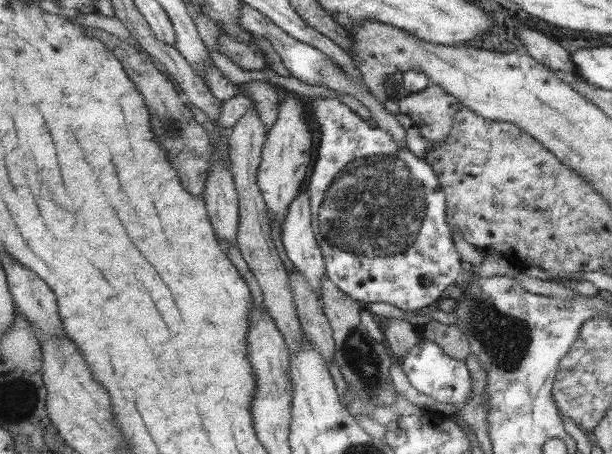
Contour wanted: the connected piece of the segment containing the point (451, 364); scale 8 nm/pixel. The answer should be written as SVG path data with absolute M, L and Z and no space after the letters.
M421 338L402 356L399 364L407 377L411 386L417 392L431 396L433 400L441 404L453 404L457 410L461 408L470 396L469 372L465 368L465 363L447 356L440 346L433 341Z

